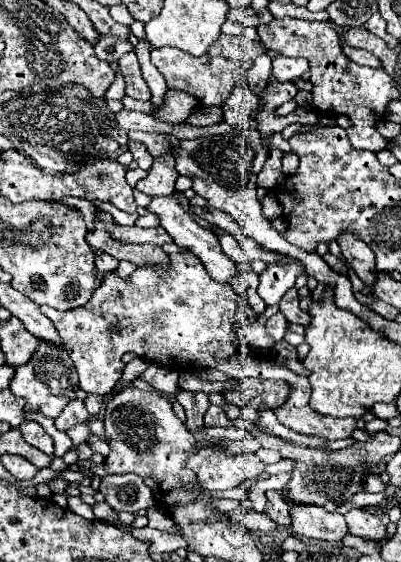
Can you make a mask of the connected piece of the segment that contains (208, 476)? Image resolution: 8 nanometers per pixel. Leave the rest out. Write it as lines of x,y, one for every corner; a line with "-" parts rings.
205,447
187,459
203,489
231,489
263,473
265,465
253,453
227,455
223,447

